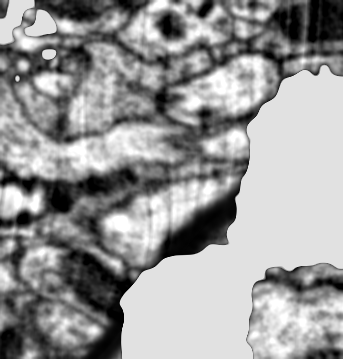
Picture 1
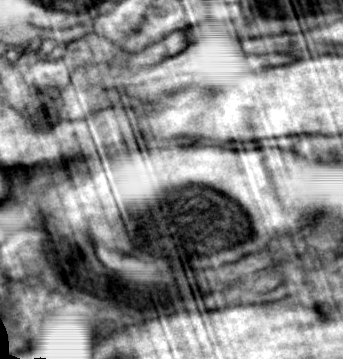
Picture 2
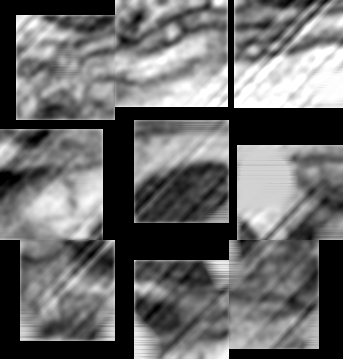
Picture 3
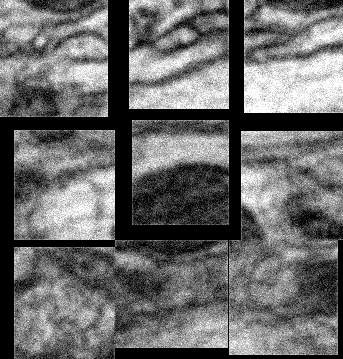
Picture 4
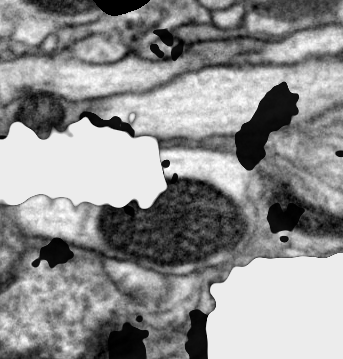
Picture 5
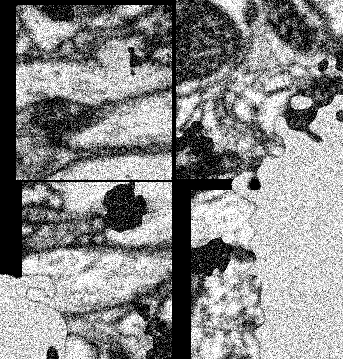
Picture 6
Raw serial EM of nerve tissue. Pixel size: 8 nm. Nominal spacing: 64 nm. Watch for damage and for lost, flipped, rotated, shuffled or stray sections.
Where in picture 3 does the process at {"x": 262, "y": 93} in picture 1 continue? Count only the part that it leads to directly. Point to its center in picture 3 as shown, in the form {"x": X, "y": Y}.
{"x": 205, "y": 44}

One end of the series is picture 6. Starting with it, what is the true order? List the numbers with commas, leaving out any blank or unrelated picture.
6, 5, 4, 3, 2, 1

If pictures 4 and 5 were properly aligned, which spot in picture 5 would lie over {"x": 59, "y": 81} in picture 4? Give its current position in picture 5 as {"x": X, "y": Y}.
{"x": 66, "y": 84}

